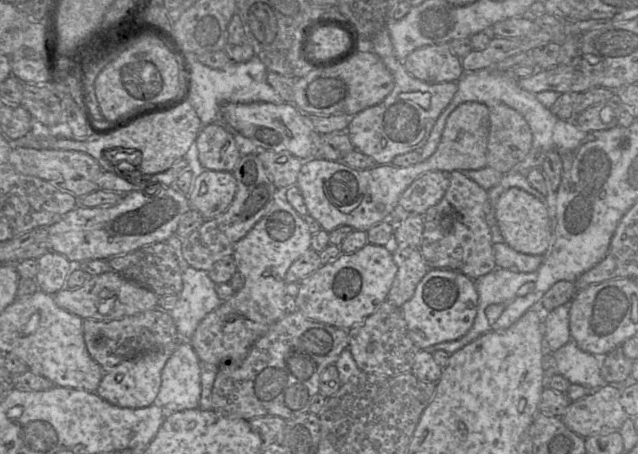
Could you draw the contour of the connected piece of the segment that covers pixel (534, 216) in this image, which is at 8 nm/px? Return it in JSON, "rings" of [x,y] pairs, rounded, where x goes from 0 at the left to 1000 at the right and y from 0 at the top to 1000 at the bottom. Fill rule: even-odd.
{"rings":[[[812,412],[793,419],[777,449],[777,482],[790,533],[806,551],[829,562],[854,562],[865,533],[867,498],[857,456]]]}

